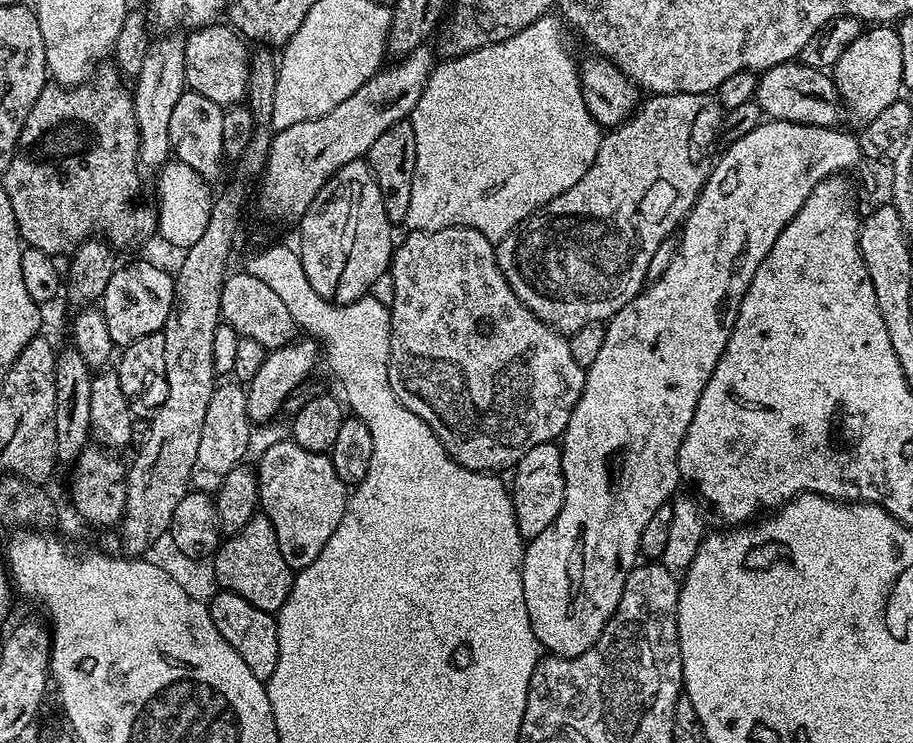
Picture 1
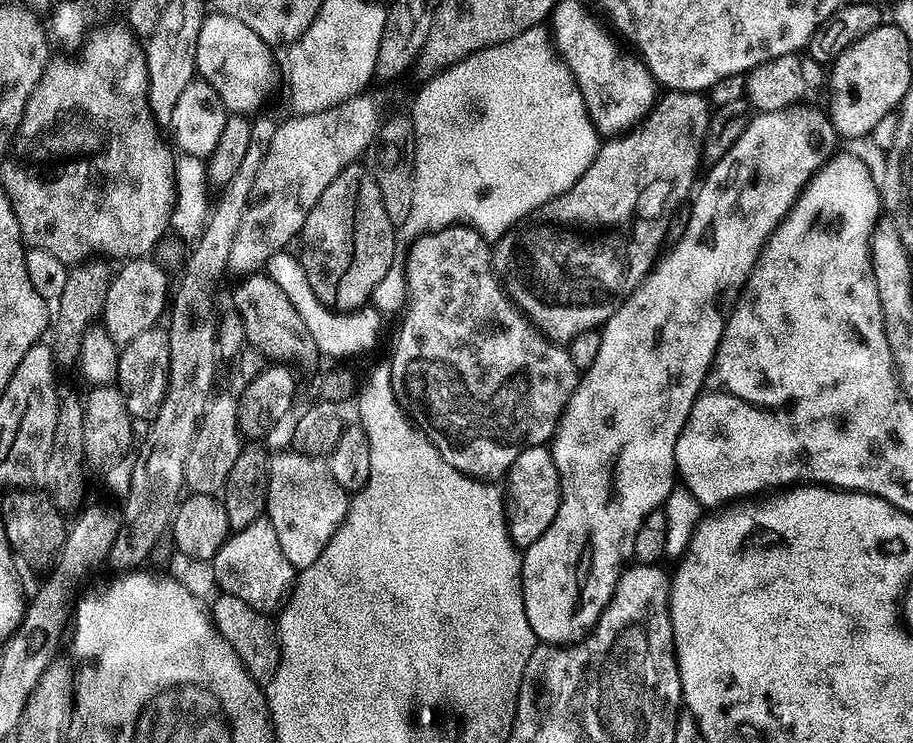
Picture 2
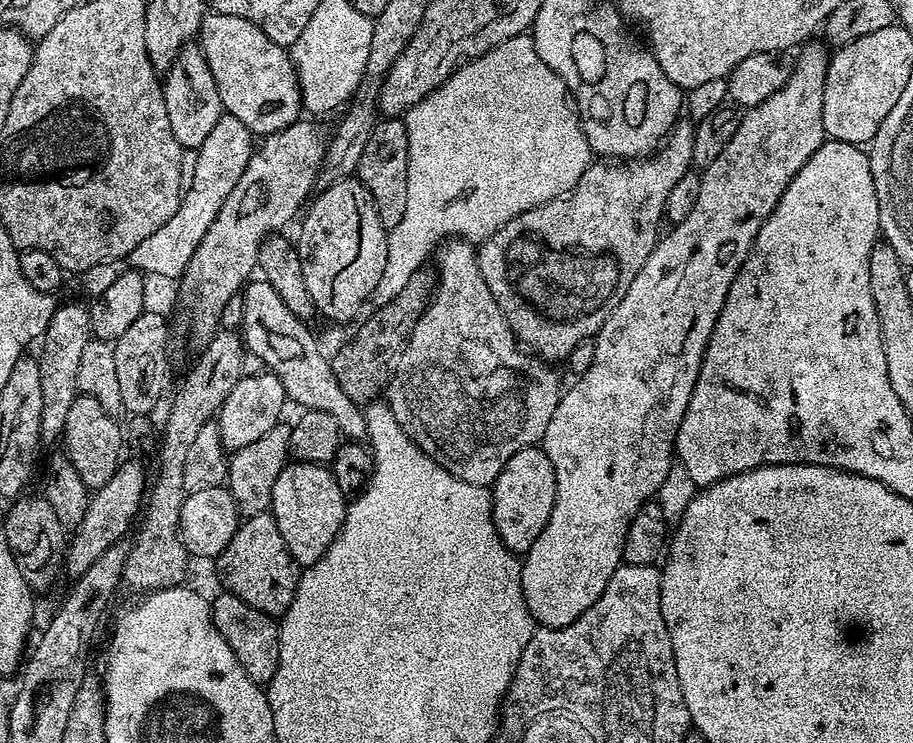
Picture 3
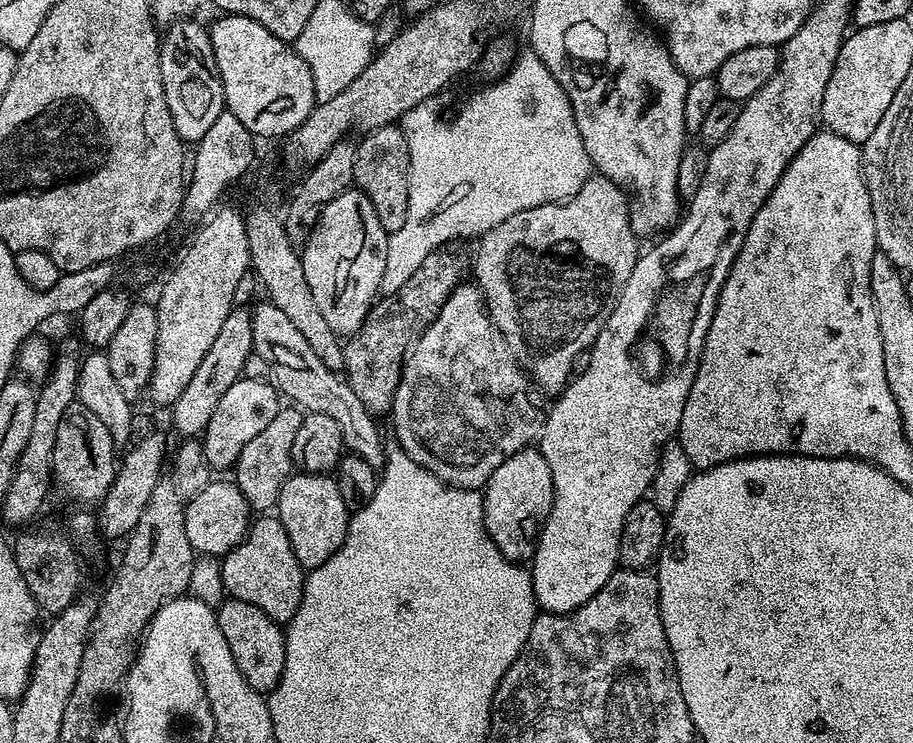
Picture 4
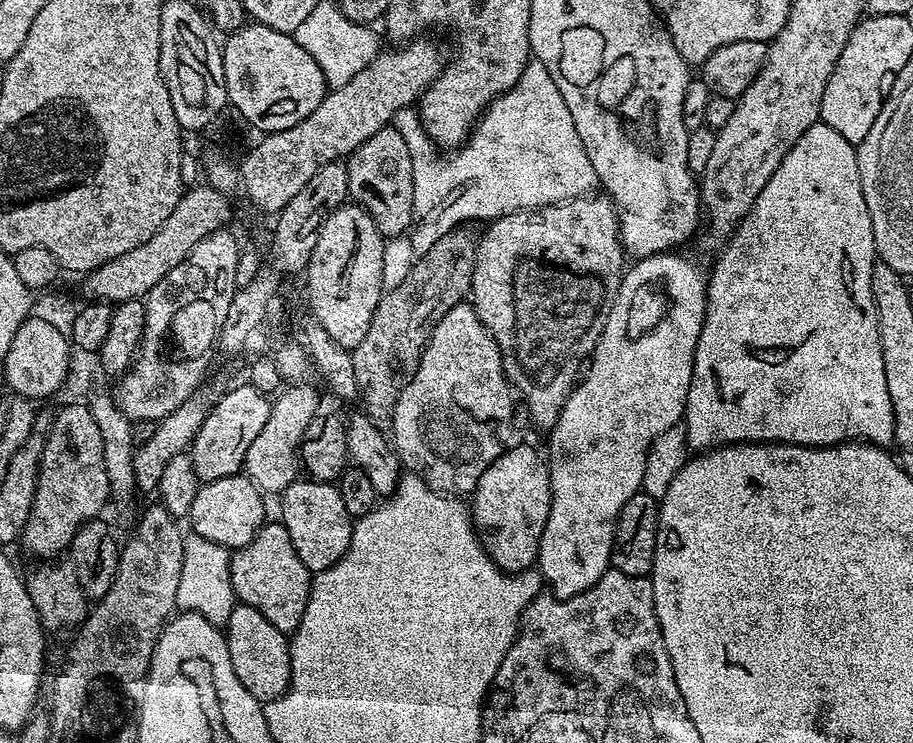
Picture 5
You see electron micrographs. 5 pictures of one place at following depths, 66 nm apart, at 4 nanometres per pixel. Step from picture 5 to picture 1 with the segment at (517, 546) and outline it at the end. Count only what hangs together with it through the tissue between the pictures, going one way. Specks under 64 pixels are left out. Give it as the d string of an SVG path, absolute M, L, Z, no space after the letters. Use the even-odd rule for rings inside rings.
M549 442L539 444L533 448L527 448L524 455L516 461L512 480L510 479L510 491L512 505L514 506L514 518L518 522L518 530L525 541L538 538L546 526L558 518L558 514L564 505L564 475L562 474L562 448L559 443Z

